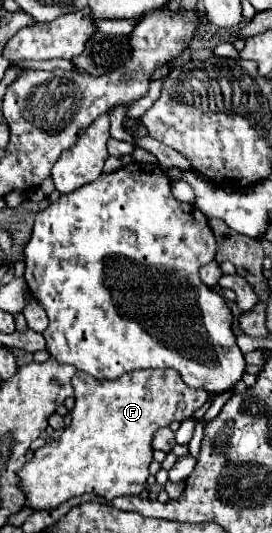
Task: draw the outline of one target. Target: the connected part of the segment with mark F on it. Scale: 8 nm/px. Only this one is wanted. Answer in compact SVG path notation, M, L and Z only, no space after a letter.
M173 369L131 371L115 381L75 375L71 385L75 389L71 425L59 441L39 447L35 459L19 471L27 505L37 511L53 509L83 493L95 493L107 501L121 495L139 495L149 477L155 431L193 415L209 397L207 391L185 385Z

